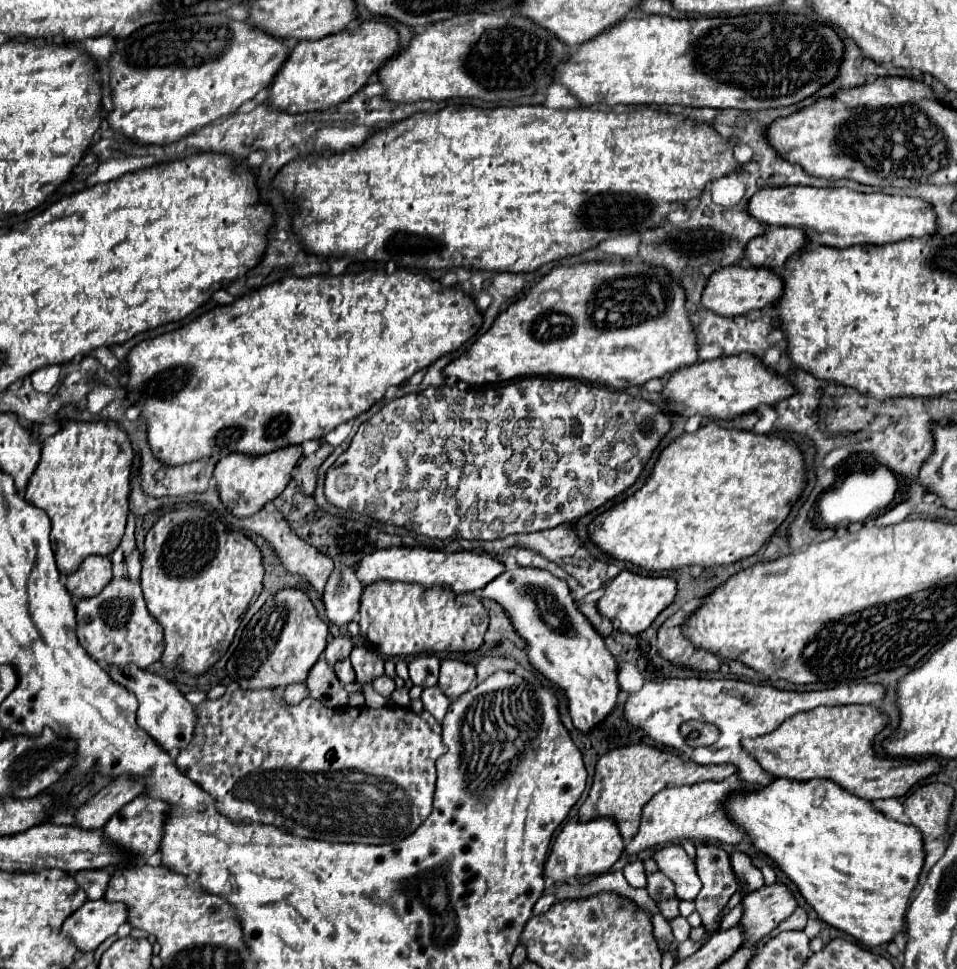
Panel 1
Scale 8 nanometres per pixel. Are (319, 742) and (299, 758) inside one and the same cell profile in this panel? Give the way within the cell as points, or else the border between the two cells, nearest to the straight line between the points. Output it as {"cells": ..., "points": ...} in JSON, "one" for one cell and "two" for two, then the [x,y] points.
{"cells":"one","points":[[298,754]]}

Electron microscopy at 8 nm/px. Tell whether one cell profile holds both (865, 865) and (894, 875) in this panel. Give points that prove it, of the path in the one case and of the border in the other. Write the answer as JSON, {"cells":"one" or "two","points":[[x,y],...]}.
{"cells":"one","points":[[891,879]]}

